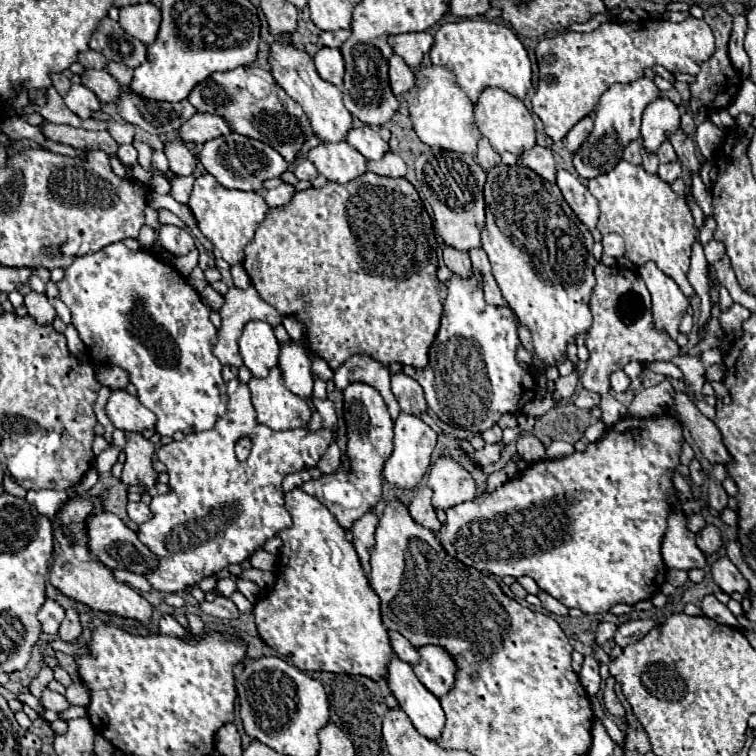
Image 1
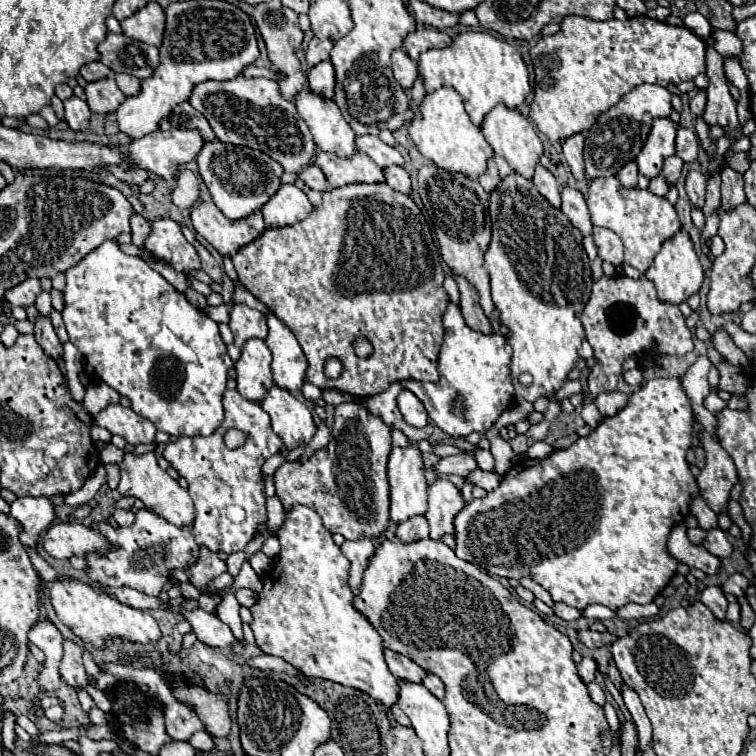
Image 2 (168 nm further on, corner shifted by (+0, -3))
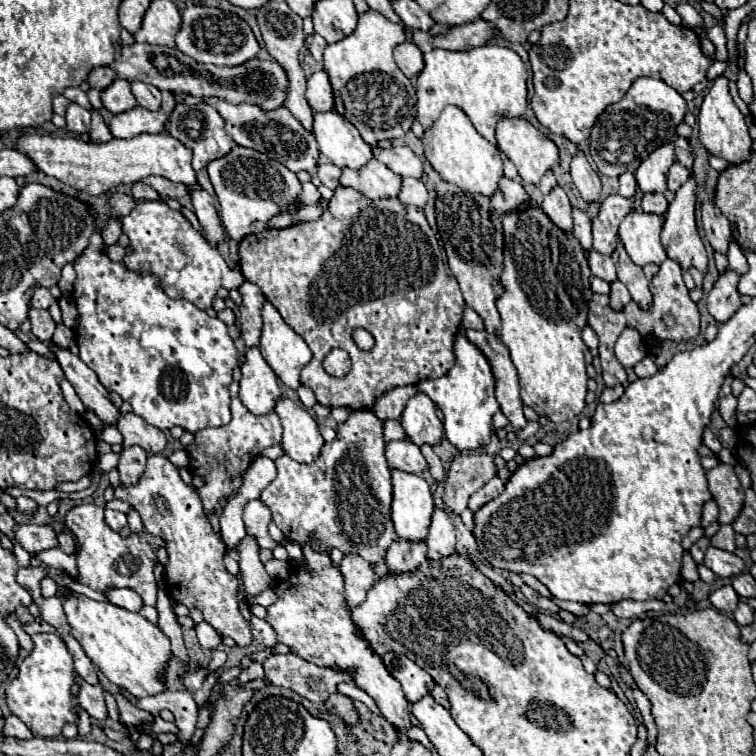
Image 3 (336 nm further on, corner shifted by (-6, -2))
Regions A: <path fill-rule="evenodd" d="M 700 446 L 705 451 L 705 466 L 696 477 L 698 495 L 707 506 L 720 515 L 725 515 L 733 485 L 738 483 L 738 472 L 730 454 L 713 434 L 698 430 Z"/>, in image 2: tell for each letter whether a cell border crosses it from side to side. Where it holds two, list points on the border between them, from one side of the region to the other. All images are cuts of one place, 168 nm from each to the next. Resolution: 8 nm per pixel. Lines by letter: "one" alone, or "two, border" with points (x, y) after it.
A: one

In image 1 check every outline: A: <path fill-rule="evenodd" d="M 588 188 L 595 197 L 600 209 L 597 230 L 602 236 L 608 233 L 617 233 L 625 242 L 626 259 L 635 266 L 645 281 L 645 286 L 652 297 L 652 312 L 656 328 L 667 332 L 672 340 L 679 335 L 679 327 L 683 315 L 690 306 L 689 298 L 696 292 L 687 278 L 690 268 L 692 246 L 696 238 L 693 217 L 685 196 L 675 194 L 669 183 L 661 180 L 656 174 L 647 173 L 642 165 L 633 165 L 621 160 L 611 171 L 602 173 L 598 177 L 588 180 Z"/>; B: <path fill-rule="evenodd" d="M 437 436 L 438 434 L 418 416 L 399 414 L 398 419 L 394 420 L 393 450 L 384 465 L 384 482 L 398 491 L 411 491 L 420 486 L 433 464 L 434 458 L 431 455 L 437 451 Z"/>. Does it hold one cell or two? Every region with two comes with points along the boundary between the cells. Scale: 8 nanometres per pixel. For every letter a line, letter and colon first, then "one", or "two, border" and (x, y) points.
A: two, border (637, 269), (645, 262), (652, 260), (676, 282), (680, 290), (688, 298)
B: one

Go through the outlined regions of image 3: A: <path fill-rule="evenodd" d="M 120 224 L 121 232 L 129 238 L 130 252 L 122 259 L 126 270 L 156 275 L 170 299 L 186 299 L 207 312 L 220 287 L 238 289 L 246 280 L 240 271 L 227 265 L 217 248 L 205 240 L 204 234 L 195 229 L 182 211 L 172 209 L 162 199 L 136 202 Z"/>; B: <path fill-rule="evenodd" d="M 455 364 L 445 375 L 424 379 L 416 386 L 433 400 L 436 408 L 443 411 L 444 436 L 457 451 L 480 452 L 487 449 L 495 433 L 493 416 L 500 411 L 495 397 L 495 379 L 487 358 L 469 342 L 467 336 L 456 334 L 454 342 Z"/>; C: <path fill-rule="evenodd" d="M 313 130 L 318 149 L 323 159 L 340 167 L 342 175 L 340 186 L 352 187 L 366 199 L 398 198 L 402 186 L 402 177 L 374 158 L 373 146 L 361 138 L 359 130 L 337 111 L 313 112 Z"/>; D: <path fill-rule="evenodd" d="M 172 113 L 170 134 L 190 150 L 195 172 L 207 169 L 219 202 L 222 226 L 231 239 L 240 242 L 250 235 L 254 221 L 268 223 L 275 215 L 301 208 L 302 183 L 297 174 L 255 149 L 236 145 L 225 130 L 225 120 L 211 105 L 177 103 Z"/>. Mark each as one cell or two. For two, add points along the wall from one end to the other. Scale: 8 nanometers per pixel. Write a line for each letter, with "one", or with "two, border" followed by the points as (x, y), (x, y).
A: one
B: one
C: two, border (373, 158), (360, 169), (355, 170), (345, 167), (342, 170)
D: two, border (236, 145), (226, 154), (211, 160), (206, 167)

